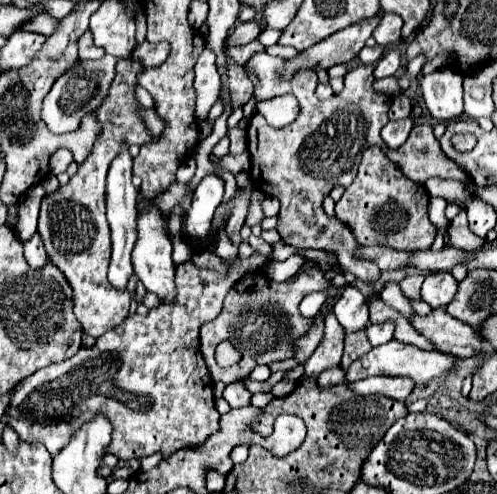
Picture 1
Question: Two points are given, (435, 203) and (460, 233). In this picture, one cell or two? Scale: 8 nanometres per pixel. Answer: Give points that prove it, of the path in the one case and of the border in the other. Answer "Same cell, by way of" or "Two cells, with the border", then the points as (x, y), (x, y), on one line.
Two cells, with the border (450, 222), (450, 228), (448, 230), (448, 240), (449, 243), (452, 244), (452, 248)

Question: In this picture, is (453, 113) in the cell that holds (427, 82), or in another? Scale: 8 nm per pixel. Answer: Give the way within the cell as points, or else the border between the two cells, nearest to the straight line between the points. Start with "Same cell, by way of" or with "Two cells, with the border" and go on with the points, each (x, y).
Same cell, by way of (434, 102), (449, 108)

